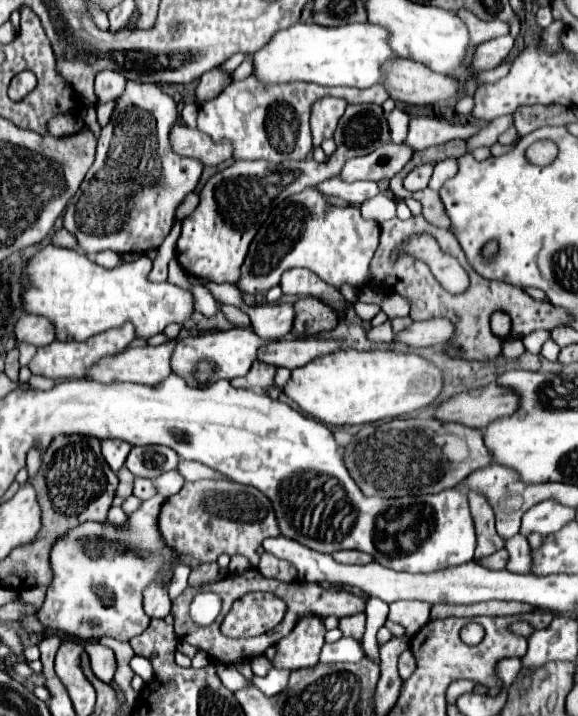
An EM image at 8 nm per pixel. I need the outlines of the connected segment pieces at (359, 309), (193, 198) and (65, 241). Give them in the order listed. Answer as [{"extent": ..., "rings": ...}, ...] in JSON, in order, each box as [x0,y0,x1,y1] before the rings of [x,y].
[{"extent":[354,302,380,320],"rings":[[[354,302],[354,310],[356,310],[356,314],[358,314],[358,318],[362,318],[362,320],[372,320],[374,316],[376,316],[376,312],[380,310],[380,306],[374,306],[374,304],[364,304],[364,302]]]},{"extent":[176,192,198,220],"rings":[[[192,192],[190,196],[186,196],[186,200],[178,206],[178,210],[176,210],[176,220],[182,220],[182,218],[186,218],[194,208],[198,206],[198,194],[196,192]]]},{"extent":[50,228,78,250],"rings":[[[64,228],[56,230],[56,232],[52,234],[50,240],[52,240],[54,246],[60,246],[60,248],[74,248],[74,250],[78,250],[78,242],[76,242],[76,238],[74,238],[68,230],[64,230]]]}]

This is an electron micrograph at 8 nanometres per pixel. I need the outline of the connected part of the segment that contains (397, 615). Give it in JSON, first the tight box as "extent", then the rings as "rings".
{"extent":[388,600,430,636],"rings":[[[414,600],[392,602],[388,620],[404,626],[406,636],[414,636],[430,620],[430,604],[428,602],[414,602]]]}

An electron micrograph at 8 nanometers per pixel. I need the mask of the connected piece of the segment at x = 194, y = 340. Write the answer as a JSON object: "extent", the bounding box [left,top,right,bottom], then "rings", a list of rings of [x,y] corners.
{"extent":[170,328,276,382],"rings":[[[232,328],[232,330],[222,330],[222,332],[204,332],[198,336],[188,336],[184,340],[178,340],[178,344],[174,346],[170,368],[172,368],[172,374],[178,374],[186,382],[190,382],[190,376],[198,360],[212,360],[216,364],[216,380],[232,380],[250,370],[252,362],[256,360],[258,346],[268,344],[268,342],[276,342],[276,340],[258,338],[250,328]]]}

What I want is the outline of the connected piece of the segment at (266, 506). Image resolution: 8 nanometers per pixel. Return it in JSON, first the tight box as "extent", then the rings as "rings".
{"extent":[160,478,280,564],"rings":[[[226,478],[186,482],[178,494],[164,502],[160,532],[170,546],[182,554],[190,554],[200,564],[216,562],[220,554],[242,554],[252,562],[256,548],[268,536],[280,534],[270,500],[260,490]]]}

